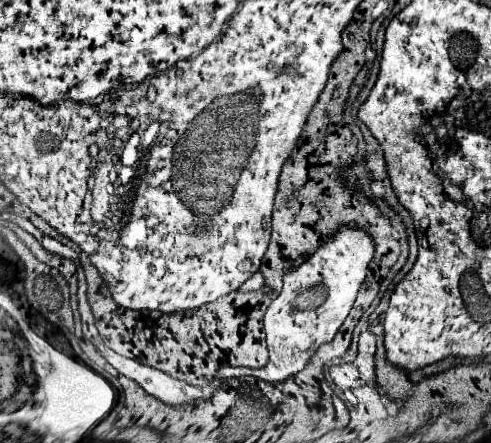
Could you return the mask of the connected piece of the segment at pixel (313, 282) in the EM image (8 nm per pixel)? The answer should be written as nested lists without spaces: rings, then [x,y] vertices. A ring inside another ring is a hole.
[[[339,225],[327,243],[323,243],[299,269],[283,277],[281,295],[269,305],[265,313],[265,333],[269,343],[269,363],[263,369],[249,369],[263,381],[283,381],[309,361],[319,345],[331,341],[343,325],[367,267],[375,255],[375,239],[359,225]],[[275,323],[275,327],[271,327]]]

